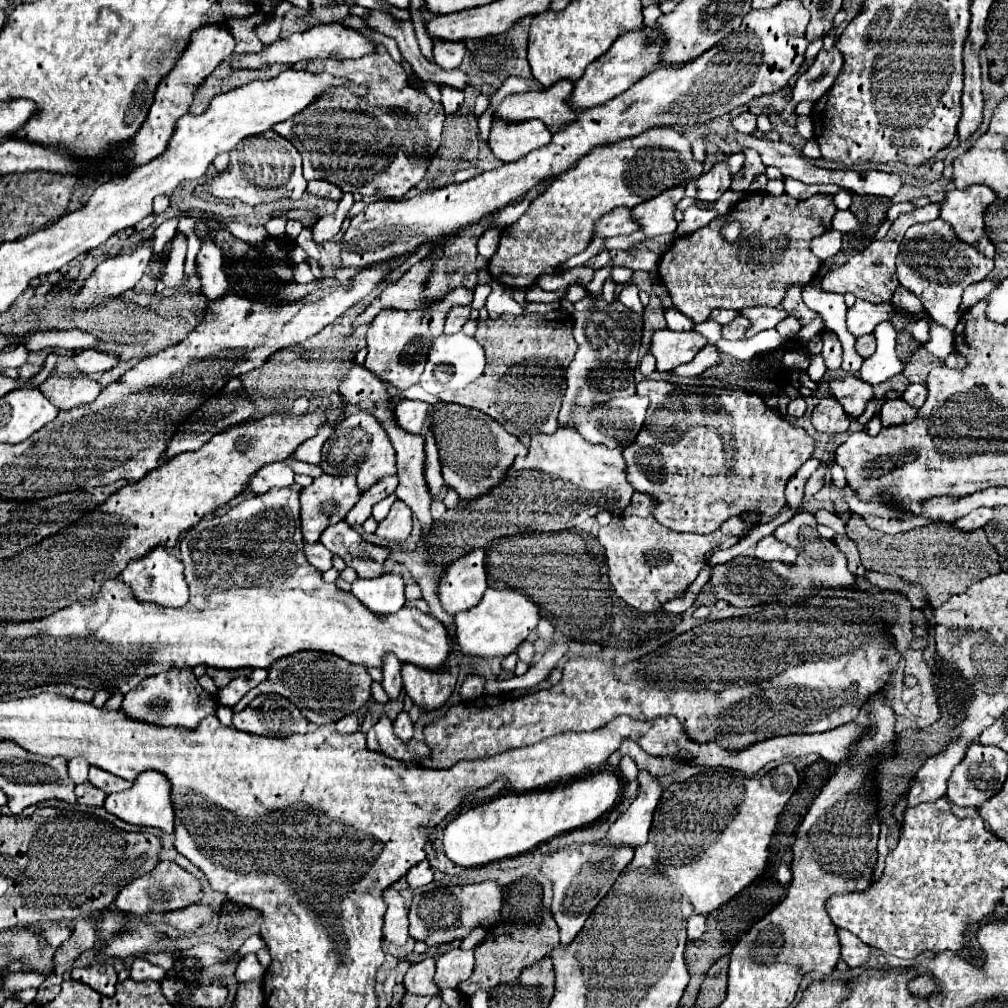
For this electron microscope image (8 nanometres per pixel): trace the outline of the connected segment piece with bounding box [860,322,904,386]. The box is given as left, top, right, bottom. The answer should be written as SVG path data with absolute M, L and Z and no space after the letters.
M880 322L874 330L878 348L876 352L870 356L870 360L866 358L862 368L860 368L860 378L866 380L868 384L876 386L896 374L902 372L904 364L900 362L900 358L896 356L896 330L890 328L888 322Z

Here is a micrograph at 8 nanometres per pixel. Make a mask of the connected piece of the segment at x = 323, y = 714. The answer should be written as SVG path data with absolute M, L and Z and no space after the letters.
M302 650L296 654L290 654L286 658L278 658L268 668L268 678L260 682L256 688L252 688L238 704L232 706L234 712L244 710L258 694L280 694L292 704L296 704L302 714L316 726L338 722L346 714L352 714L362 708L362 704L370 698L370 684L372 678L368 676L364 666L350 664L334 654L328 652L314 652L314 650Z

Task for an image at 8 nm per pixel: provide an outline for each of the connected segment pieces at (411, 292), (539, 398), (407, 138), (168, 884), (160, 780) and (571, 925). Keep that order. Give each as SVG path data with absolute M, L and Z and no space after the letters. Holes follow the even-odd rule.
M444 234L438 238L438 242L432 244L432 252L422 258L418 264L414 264L410 270L402 274L398 282L388 284L374 300L372 304L356 316L352 328L358 328L362 324L370 324L372 318L384 310L384 308L398 308L398 310L418 310L434 302L434 298L424 298L426 292L426 280L430 278L430 272L434 270L434 264L442 258L442 250L448 240L452 240L458 234Z
M554 310L548 314L520 314L520 316L500 316L496 320L486 320L478 324L476 340L486 352L486 370L464 390L446 390L440 394L442 402L456 402L462 406L478 408L496 422L500 422L510 434L536 434L554 432L558 428L558 410L566 390L566 368L576 354L576 340L572 336L574 318L568 312Z
M376 44L376 50L362 58L356 60L328 58L322 60L320 66L332 66L332 74L340 74L342 78L348 78L356 86L366 86L368 94L362 100L352 96L352 102L348 102L350 98L346 94L350 92L344 92L348 88L346 86L334 88L330 94L320 96L318 102L304 108L300 114L294 114L292 118L272 126L272 130L284 136L300 152L304 160L306 180L326 180L336 184L342 192L360 192L362 196L402 198L412 186L416 186L424 178L428 162L440 146L442 122L446 118L442 104L432 102L414 84L408 84L408 74L404 72L402 64L394 62L386 46L382 44ZM360 106L362 106L362 114L356 112Z
M164 860L164 862L158 862L152 872L136 878L126 888L122 888L120 894L116 896L114 904L116 904L118 910L122 910L126 914L144 916L148 912L180 910L180 908L186 908L186 906L198 902L200 898L202 898L202 886L200 886L200 882L190 872L186 872L184 868L180 868L176 862Z
M146 770L140 772L138 778L134 780L130 790L122 790L122 792L114 792L108 794L104 808L122 818L124 822L130 824L138 824L138 826L152 826L152 828L160 828L166 834L174 832L174 808L172 808L172 786L168 782L168 778L158 772L158 770Z
M594 842L588 844L566 844L558 848L552 856L542 864L542 872L552 882L554 898L552 898L552 916L560 928L560 946L566 948L574 942L584 922L596 904L606 896L612 888L618 874L632 860L634 848L630 850L594 850Z

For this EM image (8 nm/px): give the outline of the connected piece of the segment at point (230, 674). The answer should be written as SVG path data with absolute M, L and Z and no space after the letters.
M208 668L208 676L214 680L214 684L218 686L218 688L224 688L232 678L236 678L236 676L248 676L252 670L214 670L214 668Z

